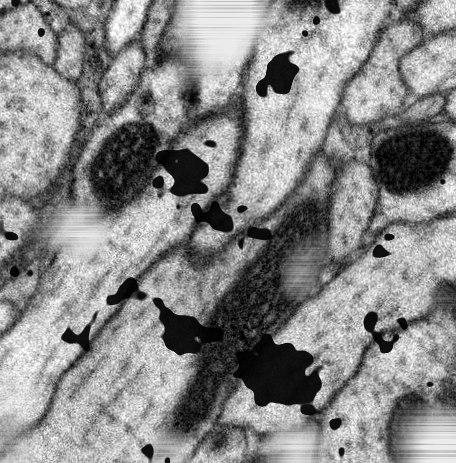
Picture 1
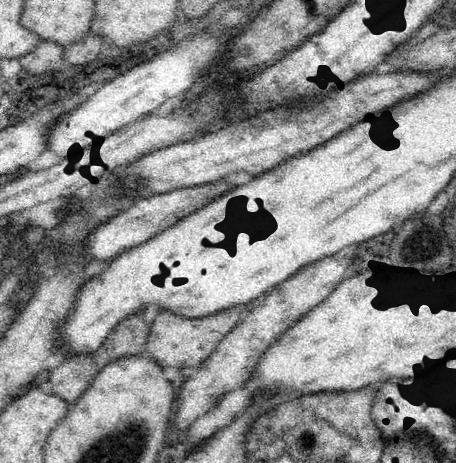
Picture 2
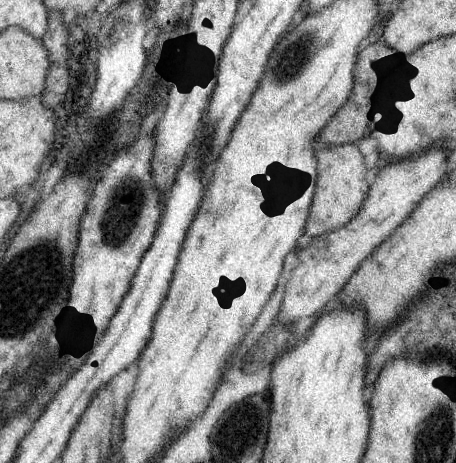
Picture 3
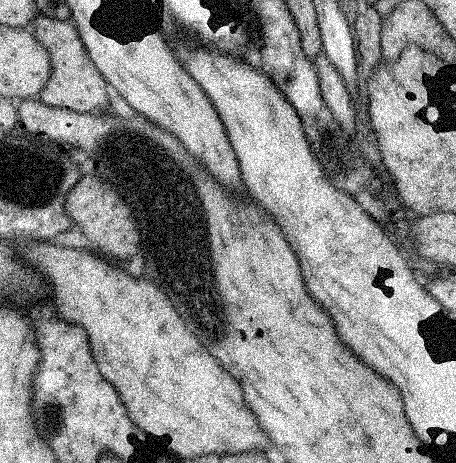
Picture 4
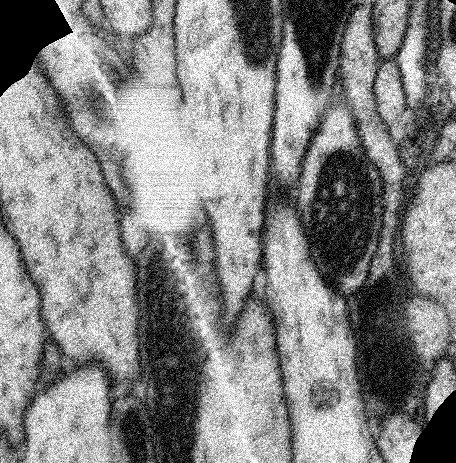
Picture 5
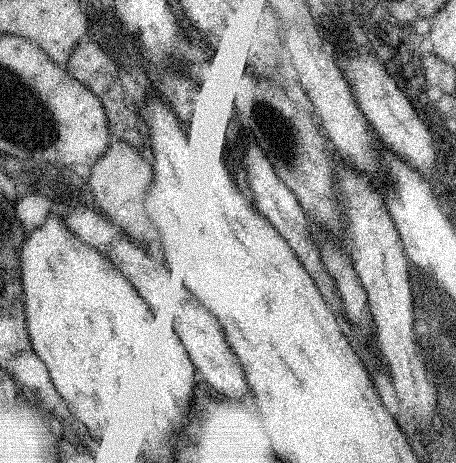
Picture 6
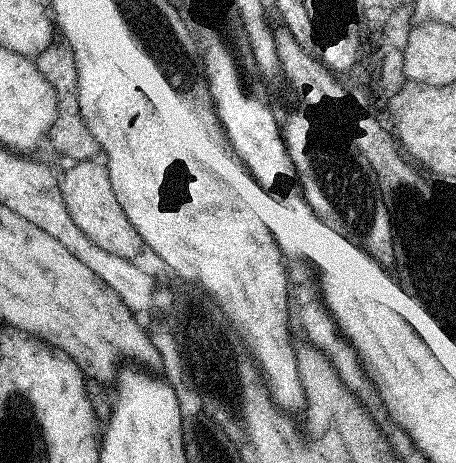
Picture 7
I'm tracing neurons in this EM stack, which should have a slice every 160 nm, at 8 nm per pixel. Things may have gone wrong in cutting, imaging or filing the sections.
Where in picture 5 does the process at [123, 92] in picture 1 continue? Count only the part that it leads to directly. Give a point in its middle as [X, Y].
[389, 92]

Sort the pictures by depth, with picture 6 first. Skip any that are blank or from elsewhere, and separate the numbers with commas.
6, 2, 3, 7, 5, 1, 4

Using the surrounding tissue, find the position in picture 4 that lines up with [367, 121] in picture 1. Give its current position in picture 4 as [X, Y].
[89, 127]

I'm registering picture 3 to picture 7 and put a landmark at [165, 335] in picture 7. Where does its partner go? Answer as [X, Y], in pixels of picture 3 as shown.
[291, 319]

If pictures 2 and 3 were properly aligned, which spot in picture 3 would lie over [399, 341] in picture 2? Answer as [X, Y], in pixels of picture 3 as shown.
[345, 397]

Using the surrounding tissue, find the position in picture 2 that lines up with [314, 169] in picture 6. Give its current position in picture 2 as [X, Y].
[159, 154]

